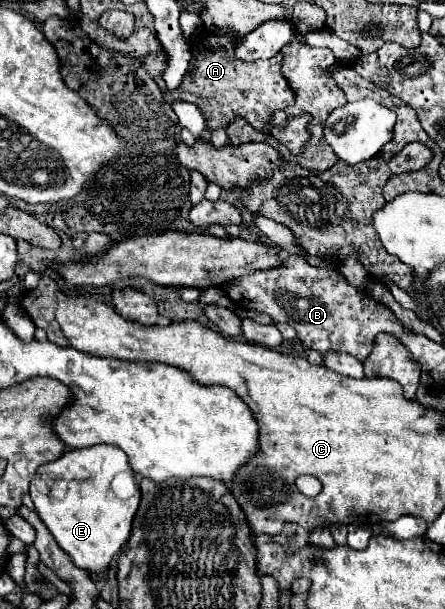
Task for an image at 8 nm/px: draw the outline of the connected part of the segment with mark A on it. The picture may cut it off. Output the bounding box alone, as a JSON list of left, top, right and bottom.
[163,33,312,155]

